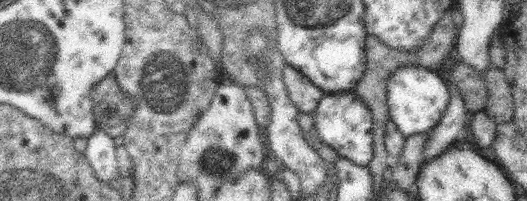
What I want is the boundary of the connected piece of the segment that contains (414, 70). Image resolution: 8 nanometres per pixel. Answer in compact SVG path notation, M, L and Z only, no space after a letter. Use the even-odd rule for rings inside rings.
M412 64L396 68L396 71L392 75L389 75L386 95L390 118L396 124L398 131L406 138L412 135L429 133L434 129L438 125L438 121L446 115L446 109L448 109L448 102L450 101L448 86L435 69Z

